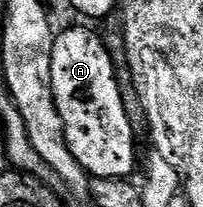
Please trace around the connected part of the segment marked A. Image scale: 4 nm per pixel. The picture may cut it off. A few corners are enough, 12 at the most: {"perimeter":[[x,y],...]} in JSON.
{"perimeter":[[99,33],[55,35],[52,91],[66,144],[92,178],[136,166]]}

